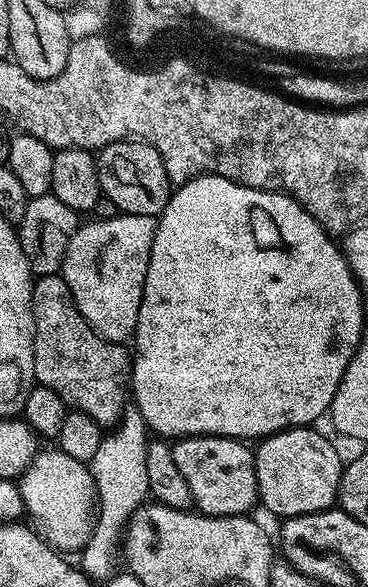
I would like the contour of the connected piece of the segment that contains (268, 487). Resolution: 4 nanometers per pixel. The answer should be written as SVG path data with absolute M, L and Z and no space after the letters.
M292 426L256 443L253 467L260 505L265 505L271 513L278 514L278 519L284 520L327 510L336 503L343 457L317 428Z

